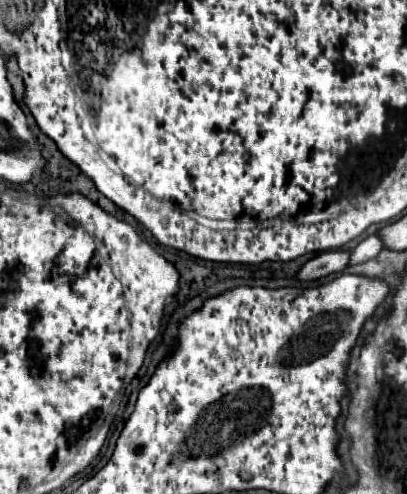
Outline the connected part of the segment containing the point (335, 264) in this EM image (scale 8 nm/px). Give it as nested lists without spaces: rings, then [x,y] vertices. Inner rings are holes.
[[[332,250],[332,252],[320,252],[314,258],[310,258],[296,274],[300,282],[314,282],[318,278],[324,278],[328,274],[342,272],[348,266],[350,252]]]

